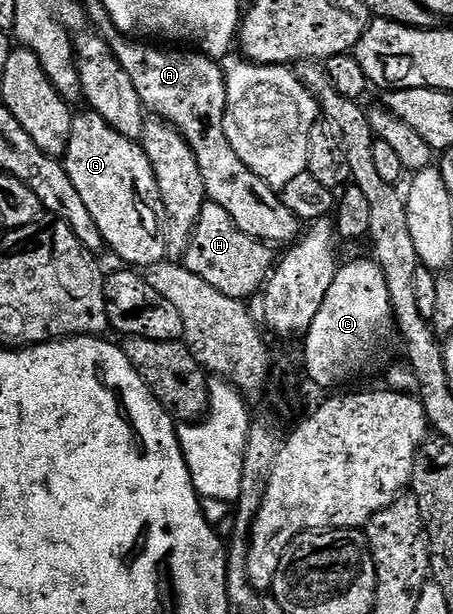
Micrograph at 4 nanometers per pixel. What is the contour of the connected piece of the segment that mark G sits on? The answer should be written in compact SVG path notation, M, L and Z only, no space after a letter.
M78 114L72 124L64 165L68 180L84 199L103 243L130 268L149 268L167 261L164 211L152 164L133 138L120 136L98 114Z

